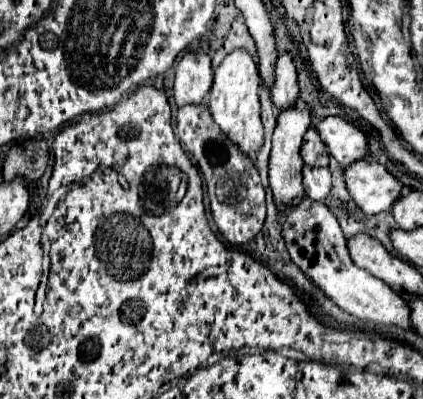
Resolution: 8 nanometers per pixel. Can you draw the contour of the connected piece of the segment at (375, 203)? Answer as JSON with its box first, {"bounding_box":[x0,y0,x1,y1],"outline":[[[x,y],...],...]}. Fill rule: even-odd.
{"bounding_box":[344,158,402,216],"outline":[[[368,158],[352,162],[344,170],[344,182],[356,206],[368,216],[388,212],[402,190],[402,184],[382,164]]]}

